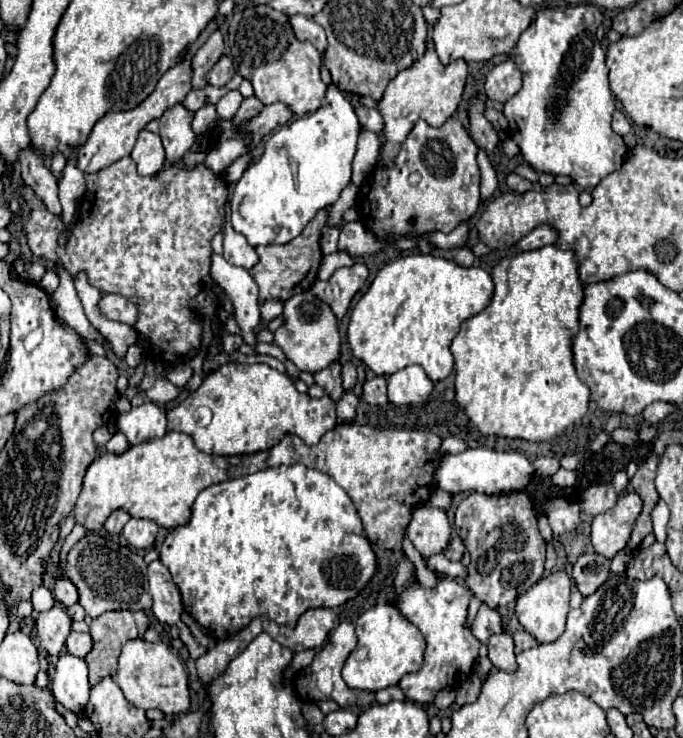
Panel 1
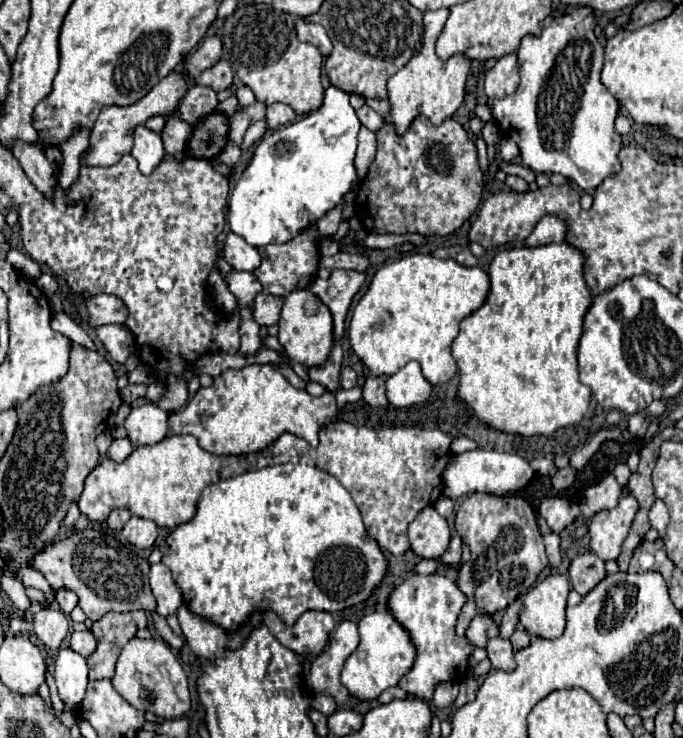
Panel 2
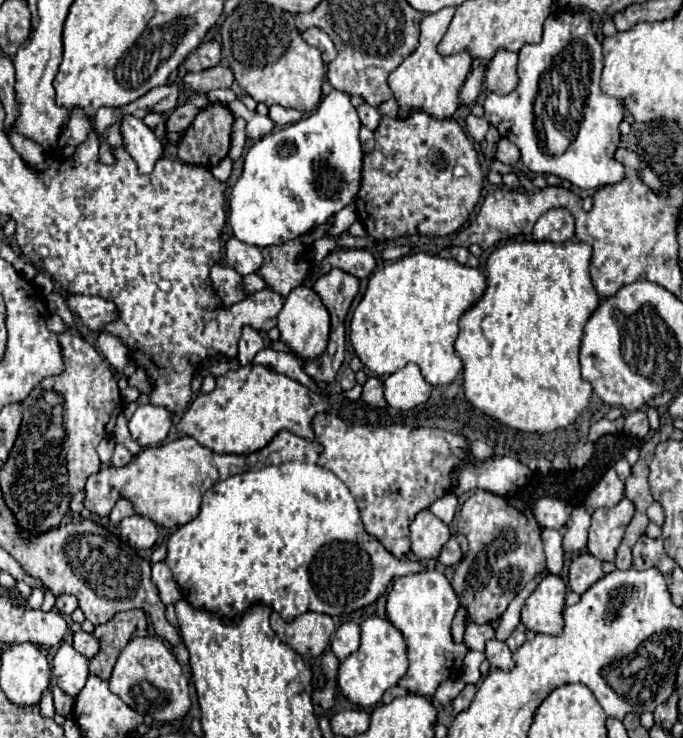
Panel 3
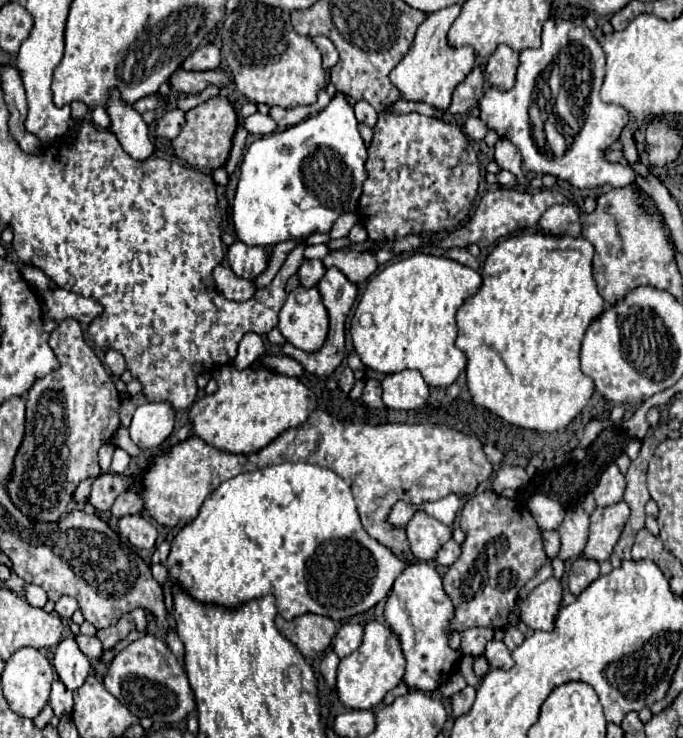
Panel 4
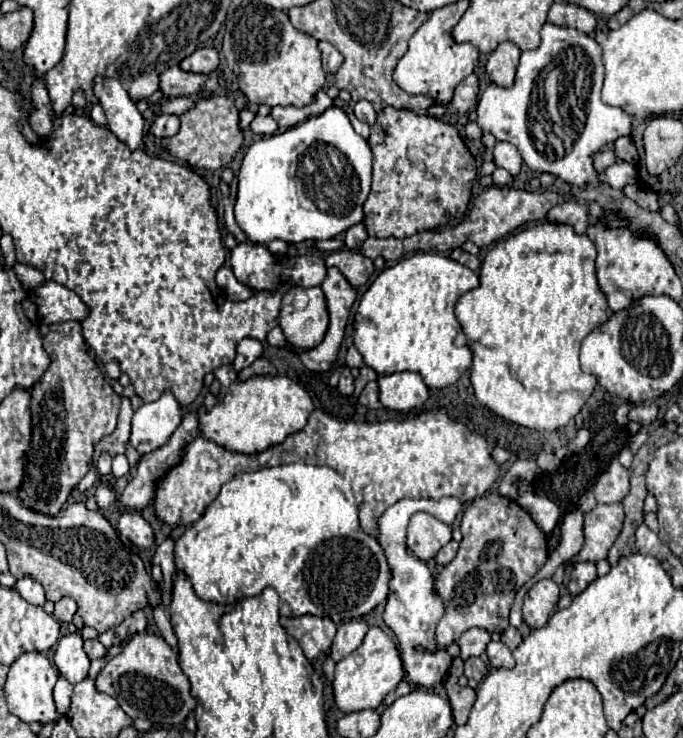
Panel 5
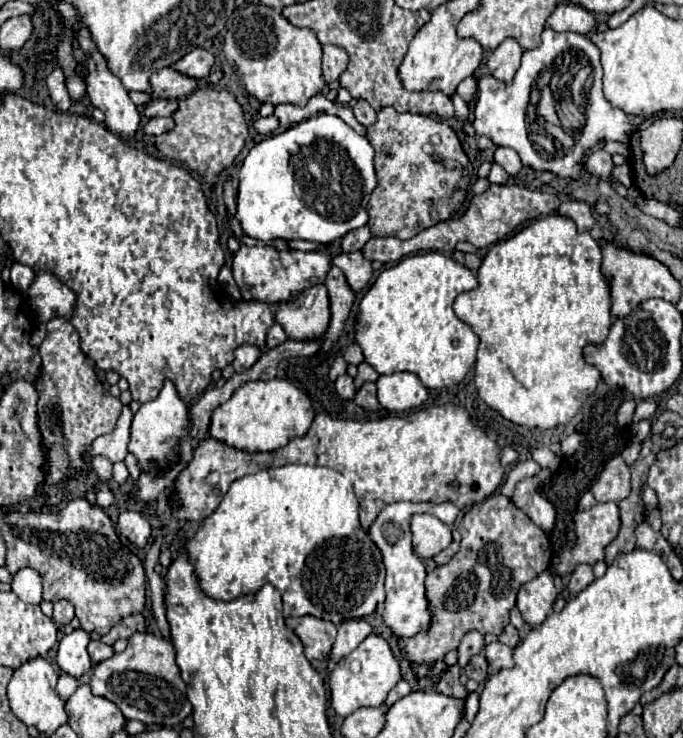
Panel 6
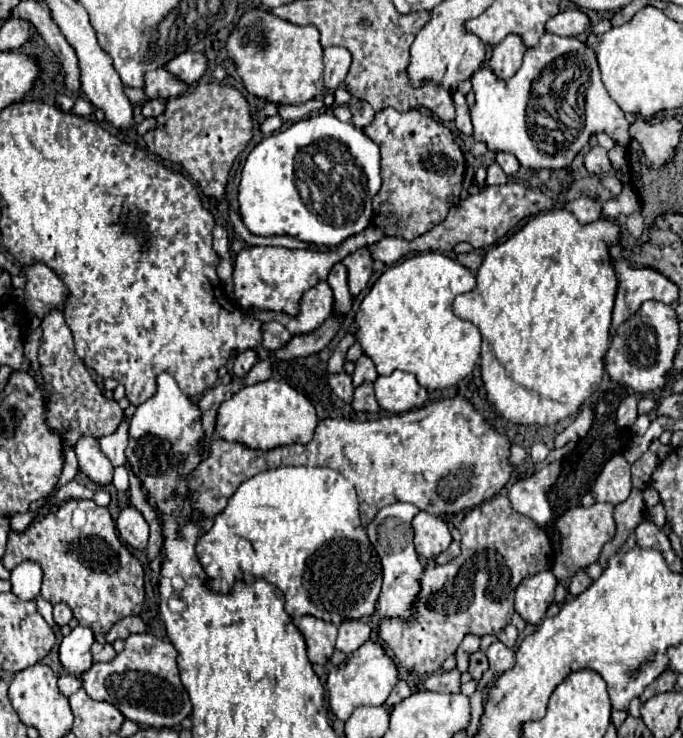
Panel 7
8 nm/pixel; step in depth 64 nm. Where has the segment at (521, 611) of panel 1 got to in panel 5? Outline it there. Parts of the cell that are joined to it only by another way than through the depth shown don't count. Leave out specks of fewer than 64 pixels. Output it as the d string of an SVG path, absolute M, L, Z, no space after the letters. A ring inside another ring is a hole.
M540 580L538 584L534 584L524 598L522 606L524 622L530 628L544 628L544 624L548 624L550 614L558 604L558 598L560 598L560 588L554 580Z

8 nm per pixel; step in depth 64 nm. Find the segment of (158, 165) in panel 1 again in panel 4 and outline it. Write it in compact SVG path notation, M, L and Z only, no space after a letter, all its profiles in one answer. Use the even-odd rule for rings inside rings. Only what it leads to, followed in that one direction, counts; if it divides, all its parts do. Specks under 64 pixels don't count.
M118 90L112 92L112 98L108 102L108 114L112 118L112 130L124 152L128 152L134 160L148 160L154 156L156 148L150 140L148 124L130 104L124 104L120 100Z

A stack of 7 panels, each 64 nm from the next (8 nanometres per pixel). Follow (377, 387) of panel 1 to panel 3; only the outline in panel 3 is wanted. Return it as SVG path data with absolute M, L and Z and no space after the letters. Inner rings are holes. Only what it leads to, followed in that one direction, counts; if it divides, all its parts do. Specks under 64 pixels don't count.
M372 376L366 380L364 384L364 392L362 392L362 400L368 402L370 406L376 408L386 408L386 400L384 400L384 384L380 378Z

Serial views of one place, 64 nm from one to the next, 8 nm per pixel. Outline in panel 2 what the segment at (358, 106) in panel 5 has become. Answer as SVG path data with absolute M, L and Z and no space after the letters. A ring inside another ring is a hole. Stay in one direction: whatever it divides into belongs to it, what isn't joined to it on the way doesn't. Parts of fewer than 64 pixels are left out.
M366 104L360 108L360 110L356 110L356 114L358 114L358 118L360 118L360 122L368 128L368 130L372 130L372 132L378 132L382 126L384 126L384 118L380 116L380 114L376 114L372 108L368 108Z

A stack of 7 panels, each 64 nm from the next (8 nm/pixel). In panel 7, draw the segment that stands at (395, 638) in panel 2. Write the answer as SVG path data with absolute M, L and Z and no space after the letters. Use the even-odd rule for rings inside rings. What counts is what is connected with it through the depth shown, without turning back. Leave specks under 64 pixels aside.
M364 642L356 652L352 652L340 666L336 666L330 676L328 676L328 702L330 710L340 718L348 720L348 716L358 708L358 706L382 706L392 692L392 688L398 682L398 668L394 660L386 654L384 646L378 642Z

